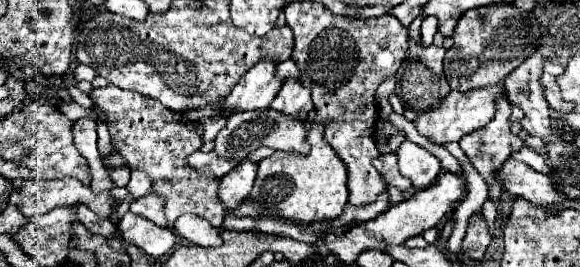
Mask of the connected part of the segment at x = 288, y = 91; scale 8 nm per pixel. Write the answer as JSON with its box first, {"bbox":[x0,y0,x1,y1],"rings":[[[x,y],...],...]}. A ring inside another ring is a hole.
{"bbox":[270,78,314,120],"rings":[[[294,78],[286,80],[286,84],[282,86],[282,90],[272,100],[270,106],[272,106],[272,110],[278,110],[278,112],[288,114],[298,120],[306,120],[308,112],[314,108],[310,90],[306,90],[306,86],[302,86],[302,82],[294,80]]]}

